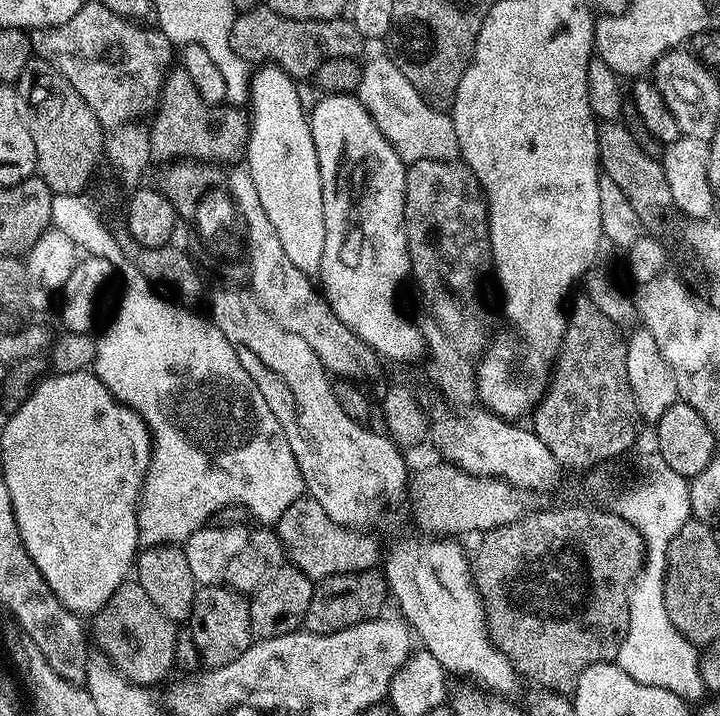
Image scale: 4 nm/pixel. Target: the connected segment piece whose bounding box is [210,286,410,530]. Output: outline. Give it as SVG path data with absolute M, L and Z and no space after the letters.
M224 286L221 292L214 293L210 319L218 330L222 330L230 346L234 346L242 370L250 374L266 406L270 406L270 414L278 418L278 426L282 426L282 434L286 434L286 442L290 442L290 450L294 450L307 495L326 510L331 520L347 528L376 530L372 528L387 522L388 512L398 511L403 504L405 507L410 479L405 453L387 435L371 432L371 427L354 422L354 418L342 410L338 398L334 398L330 373L318 354L310 350L310 342L298 338L298 334L290 334L290 330L281 326L244 286Z

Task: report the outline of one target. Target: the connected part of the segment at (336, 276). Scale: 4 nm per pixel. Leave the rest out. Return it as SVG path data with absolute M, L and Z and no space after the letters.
M327 94L319 97L321 100L310 108L310 123L312 126L312 137L314 138L314 146L318 150L318 166L322 174L322 214L326 218L326 247L322 250L322 266L318 273L318 284L324 293L325 300L334 310L337 318L358 339L364 343L367 348L372 349L377 357L388 360L416 360L419 356L423 357L426 352L424 343L424 335L420 333L417 325L407 320L402 313L396 309L396 287L404 280L404 275L409 275L410 261L408 258L408 239L406 238L406 230L404 229L404 174L406 165L401 160L399 154L394 150L394 146L390 146L390 142L386 142L386 138L382 134L382 130L378 130L378 126L374 122L374 118L370 118L370 114L360 105L359 99L355 95L351 96L329 96Z

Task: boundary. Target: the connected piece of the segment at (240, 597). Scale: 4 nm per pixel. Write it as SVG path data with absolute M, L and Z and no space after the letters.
M227 586L197 587L186 627L191 632L191 639L197 647L203 667L208 670L230 666L234 658L242 658L242 654L246 654L248 647L254 643L249 597Z

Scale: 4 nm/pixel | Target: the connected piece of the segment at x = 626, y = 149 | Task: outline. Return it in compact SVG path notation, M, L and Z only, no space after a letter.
M604 122L596 129L598 134L598 154L603 175L614 178L614 183L622 189L622 194L634 206L634 214L638 214L641 222L656 220L667 208L673 207L670 186L666 182L664 165L657 157L646 154L633 135L621 122Z

